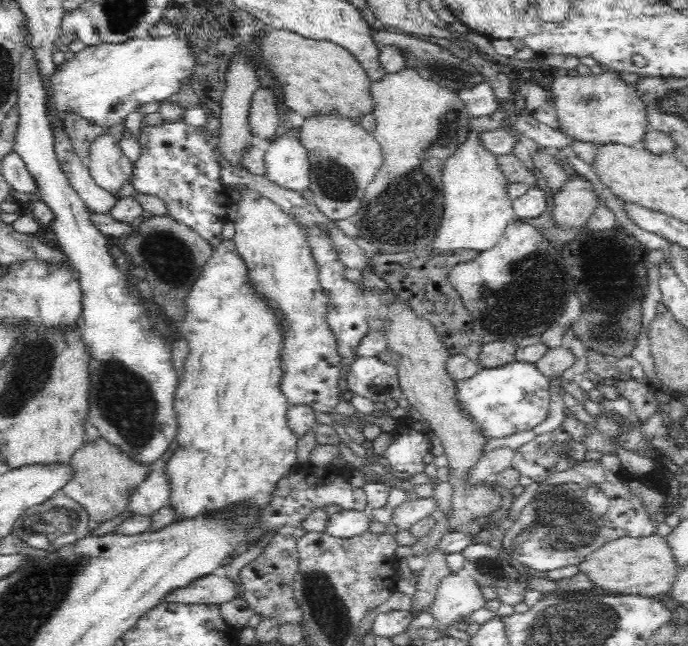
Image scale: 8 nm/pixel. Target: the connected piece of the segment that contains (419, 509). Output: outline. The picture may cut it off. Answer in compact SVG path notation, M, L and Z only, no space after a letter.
M433 496L416 501L408 499L392 510L390 524L398 528L398 531L409 530L412 525L430 516L436 508L437 504Z

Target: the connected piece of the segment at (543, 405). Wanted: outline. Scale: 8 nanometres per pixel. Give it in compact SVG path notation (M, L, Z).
M513 360L496 368L481 368L474 376L453 383L455 406L467 417L473 434L481 438L480 441L506 440L532 430L548 414L549 379L528 362Z

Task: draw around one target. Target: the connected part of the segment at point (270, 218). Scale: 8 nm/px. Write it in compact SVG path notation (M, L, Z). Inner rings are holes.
M241 191L240 202L237 203L237 214L234 218L235 234L231 241L236 254L242 261L245 272L245 283L258 302L265 304L273 314L279 332L278 362L280 376L279 392L286 399L289 407L307 406L320 412L333 412L338 406L338 379L343 375L343 364L336 334L332 331L328 320L330 310L329 297L319 281L318 261L312 252L312 246L289 216L267 198L262 198L252 191Z

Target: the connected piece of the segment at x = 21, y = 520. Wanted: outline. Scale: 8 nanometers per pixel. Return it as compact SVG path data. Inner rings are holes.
M58 490L42 504L36 504L22 512L14 524L12 534L16 532L16 538L24 544L28 542L28 533L32 532L45 532L52 539L72 532L77 539L84 539L90 534L88 522L86 510Z

